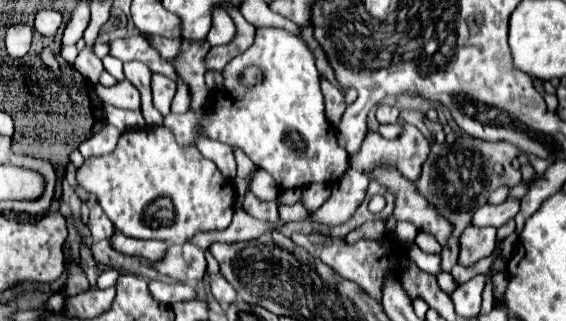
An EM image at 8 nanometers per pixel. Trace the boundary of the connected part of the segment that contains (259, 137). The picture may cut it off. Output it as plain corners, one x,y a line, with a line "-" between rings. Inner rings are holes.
258,28
254,44
236,56
222,74
226,78
224,86
214,92
214,100
206,114
186,112
168,114
164,118
164,126
176,134
178,144
192,146
196,138
194,126
202,120
208,138
224,144
238,144
282,190
300,188
312,182
336,182
346,174
350,168
348,152
336,144
334,126
324,116
324,98
314,56
298,36
278,28
-
250,64
262,68
264,82
246,88
238,82
238,74

